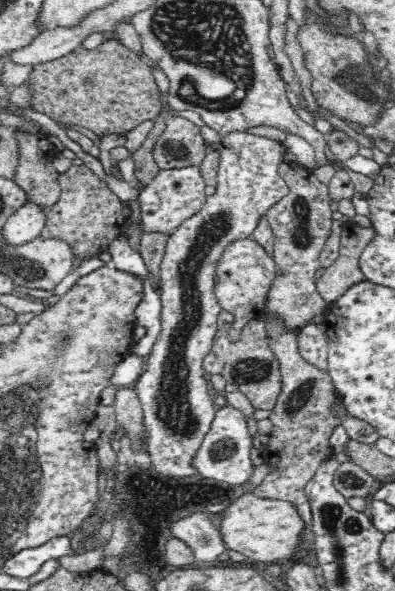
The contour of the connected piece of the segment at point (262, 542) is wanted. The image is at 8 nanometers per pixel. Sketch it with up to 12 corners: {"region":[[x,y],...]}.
{"region":[[253,469],[216,525],[258,567],[296,560],[306,529],[293,503],[259,498]]}

